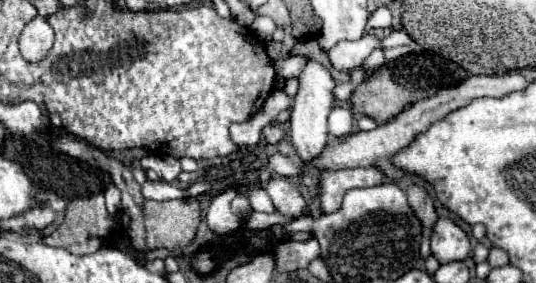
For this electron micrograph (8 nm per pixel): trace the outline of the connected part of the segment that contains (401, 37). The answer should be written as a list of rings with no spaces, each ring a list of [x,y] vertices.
[[[392,31],[384,41],[382,41],[382,49],[388,49],[388,47],[398,47],[407,45],[410,46],[414,52],[421,51],[418,44],[410,38],[405,31]]]

